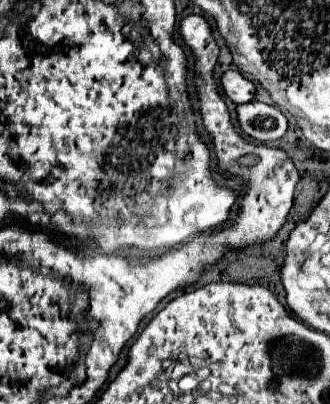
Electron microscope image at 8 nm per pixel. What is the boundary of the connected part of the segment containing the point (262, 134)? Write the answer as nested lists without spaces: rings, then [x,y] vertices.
[[[251,101],[251,103],[239,105],[237,115],[239,115],[241,129],[249,137],[253,137],[261,143],[281,139],[289,129],[287,117],[277,107],[261,103],[261,101]]]

